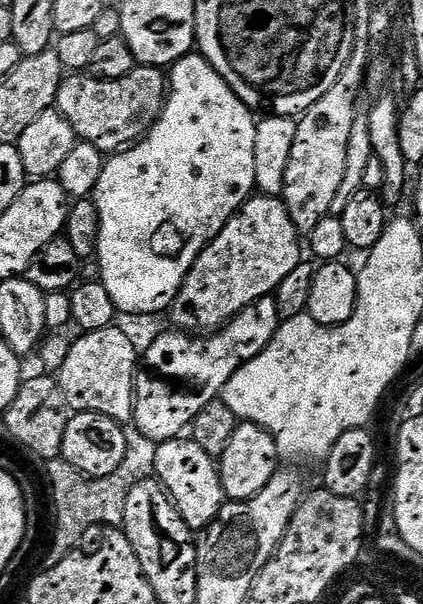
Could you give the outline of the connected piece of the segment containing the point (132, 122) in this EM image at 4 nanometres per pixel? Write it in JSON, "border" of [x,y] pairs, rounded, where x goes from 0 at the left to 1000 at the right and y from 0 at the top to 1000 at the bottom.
{"border":[[[333,108],[312,114],[307,124],[298,124],[288,131],[234,134],[232,129],[206,119],[154,126],[142,137],[130,179],[161,199],[187,232],[232,243],[236,253],[262,257],[281,253],[286,247],[298,247],[307,240],[319,240],[343,220],[359,215],[359,205],[376,197],[378,187],[388,182],[390,166],[390,116],[364,108]]]}

